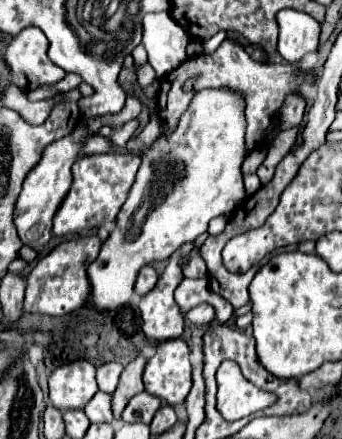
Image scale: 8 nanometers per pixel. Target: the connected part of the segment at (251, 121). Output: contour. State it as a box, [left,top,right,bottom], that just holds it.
[159,38,315,152]

